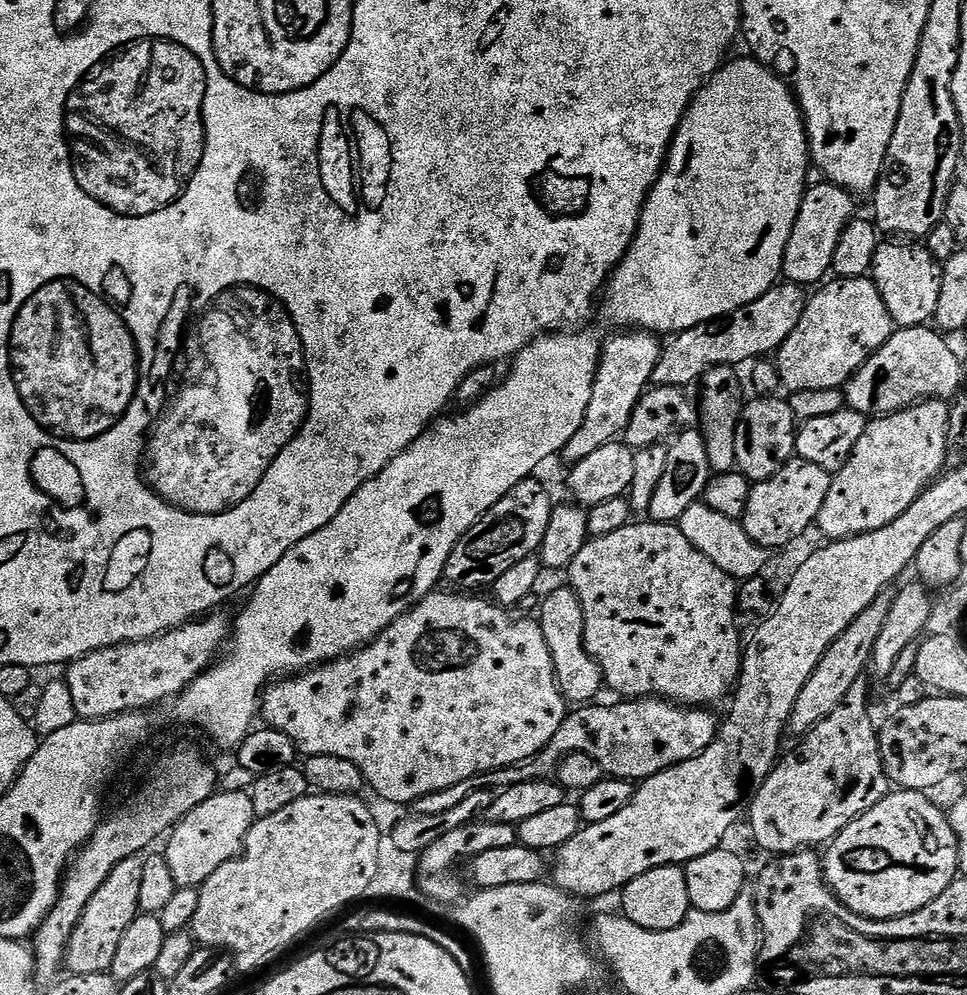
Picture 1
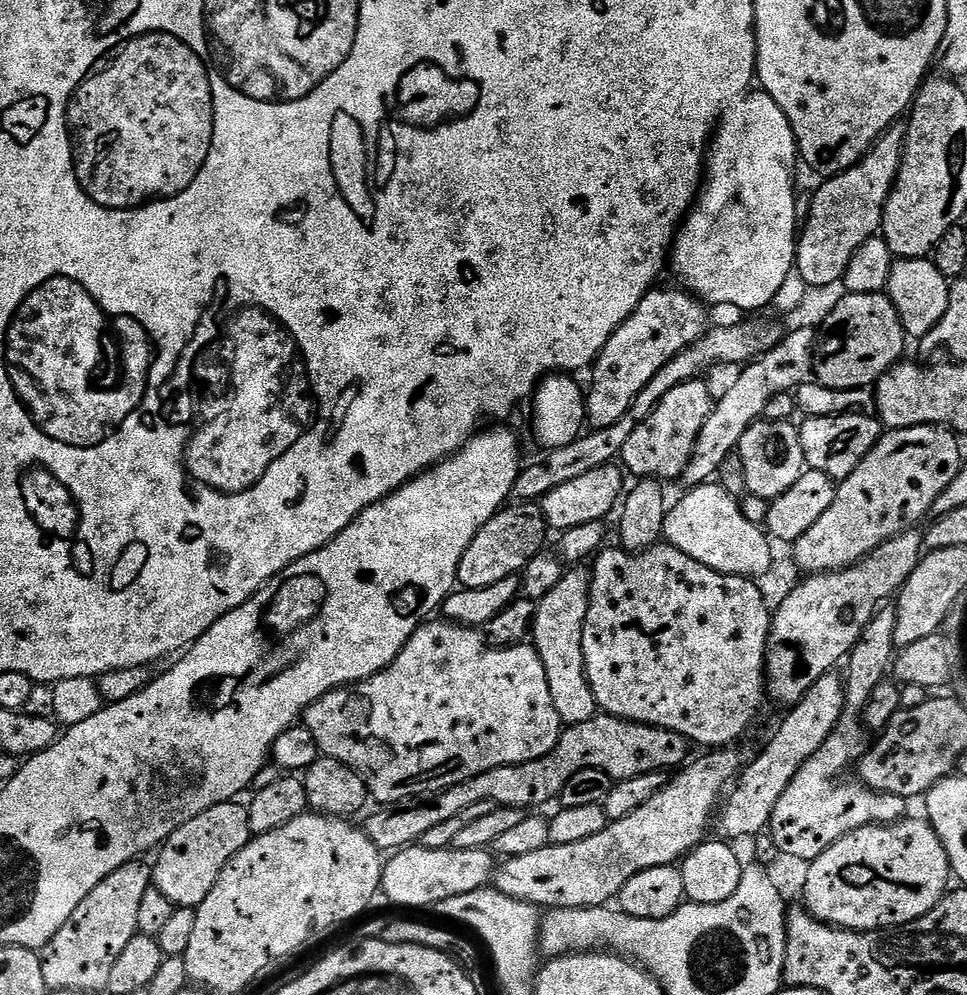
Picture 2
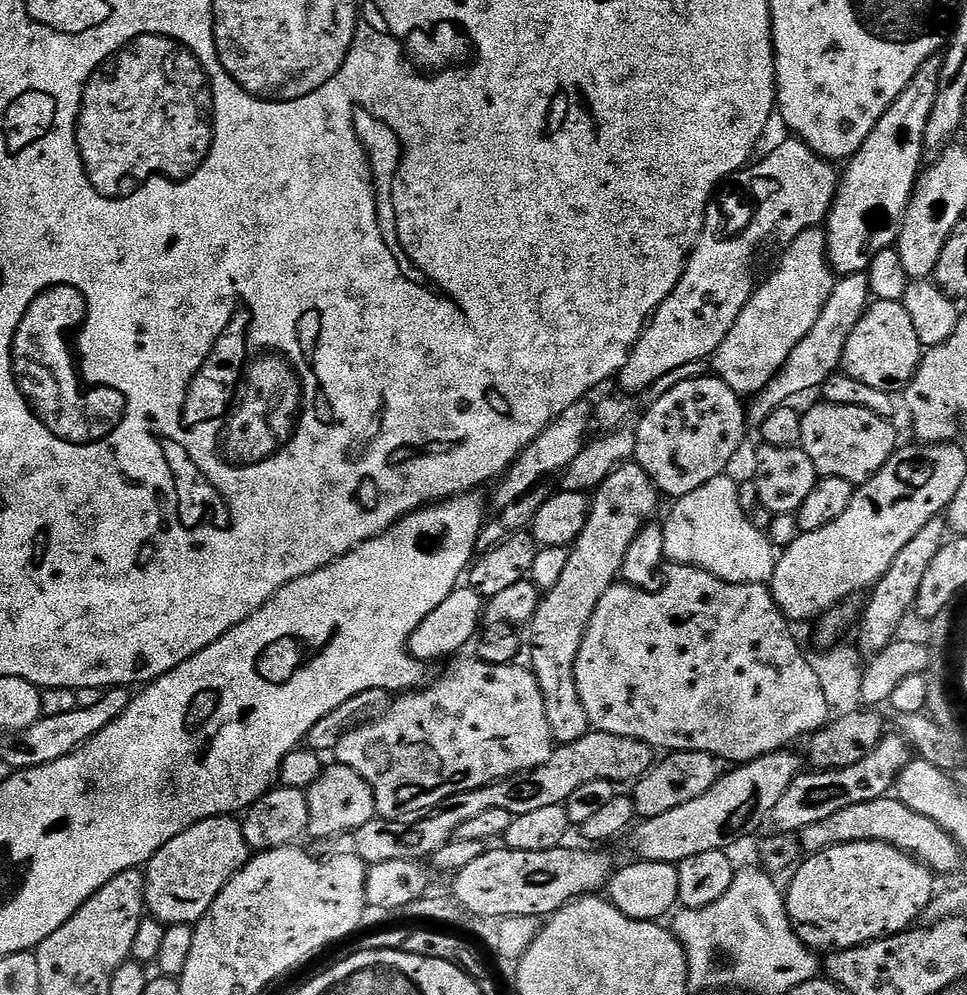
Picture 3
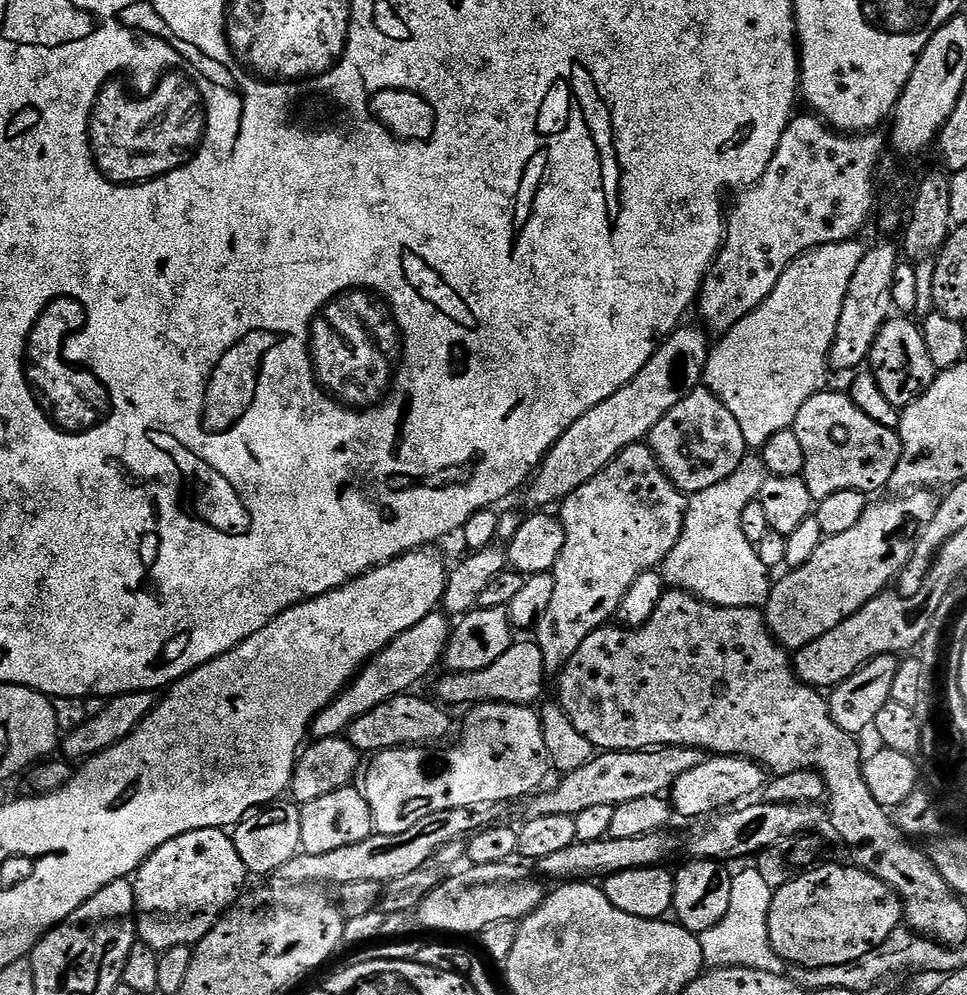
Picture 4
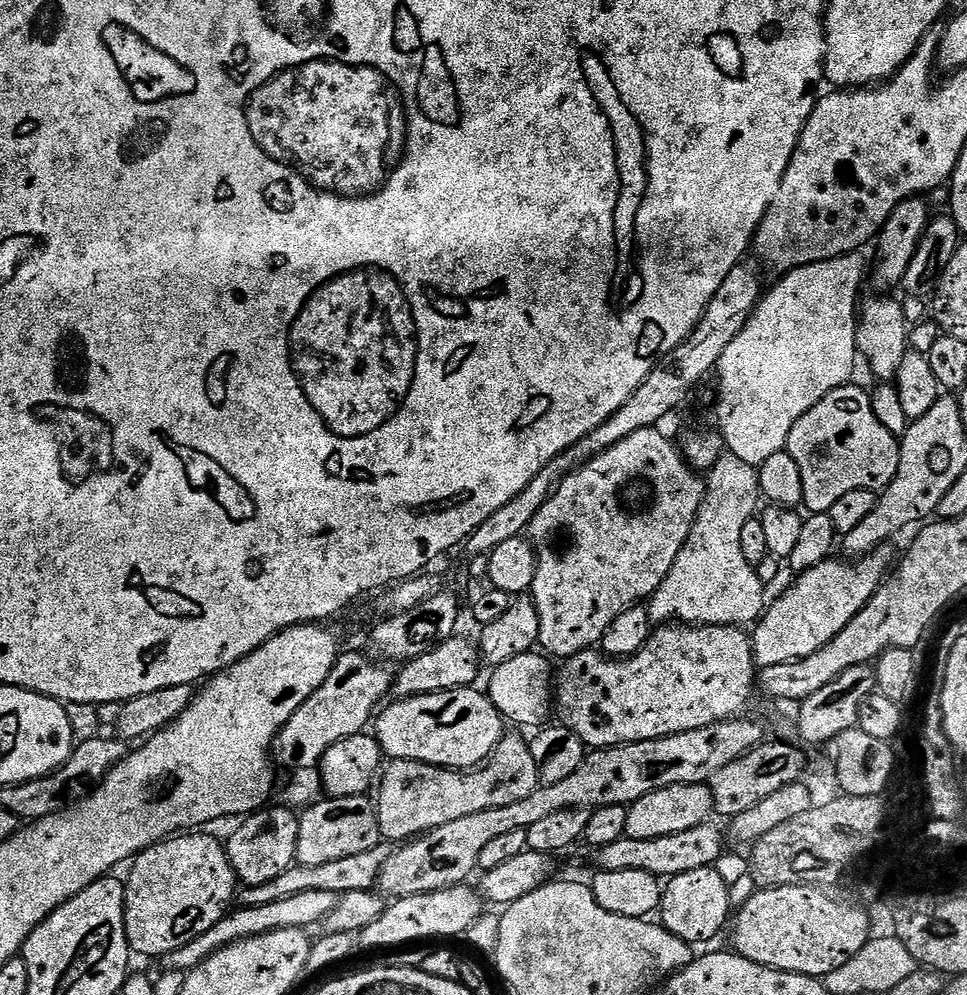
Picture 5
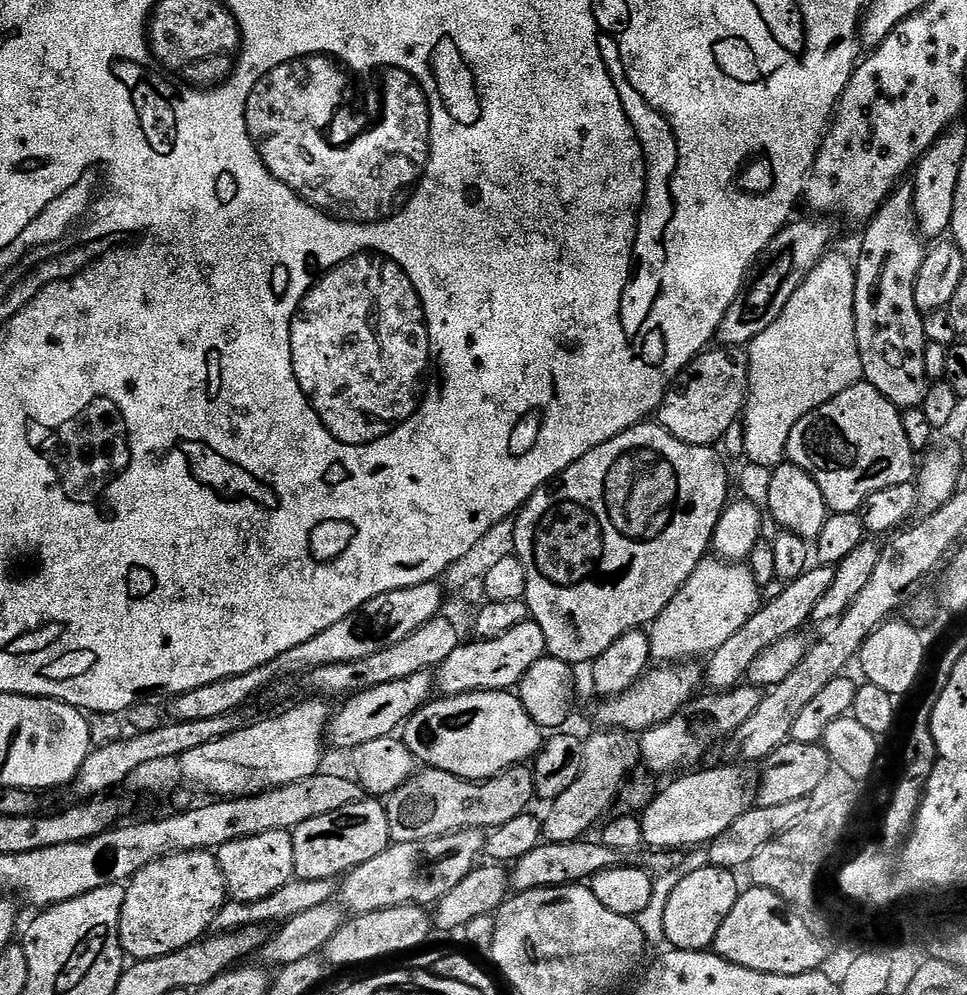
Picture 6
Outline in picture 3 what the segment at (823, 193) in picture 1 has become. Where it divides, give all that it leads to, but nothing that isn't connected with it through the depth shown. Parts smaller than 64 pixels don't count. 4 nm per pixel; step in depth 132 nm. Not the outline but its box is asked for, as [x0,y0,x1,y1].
[826,55,942,277]

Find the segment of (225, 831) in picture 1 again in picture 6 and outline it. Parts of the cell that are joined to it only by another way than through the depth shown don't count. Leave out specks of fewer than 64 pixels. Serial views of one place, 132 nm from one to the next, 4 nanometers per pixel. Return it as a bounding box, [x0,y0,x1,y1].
[120,852,226,961]

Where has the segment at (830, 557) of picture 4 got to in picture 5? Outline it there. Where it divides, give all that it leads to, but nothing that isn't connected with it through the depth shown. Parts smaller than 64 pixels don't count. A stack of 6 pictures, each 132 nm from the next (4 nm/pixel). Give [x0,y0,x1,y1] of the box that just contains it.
[751,546,893,668]

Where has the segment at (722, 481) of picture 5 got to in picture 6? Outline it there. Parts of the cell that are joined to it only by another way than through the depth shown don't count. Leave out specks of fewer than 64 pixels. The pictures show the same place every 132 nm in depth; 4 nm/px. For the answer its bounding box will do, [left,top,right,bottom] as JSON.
[647,558,761,662]

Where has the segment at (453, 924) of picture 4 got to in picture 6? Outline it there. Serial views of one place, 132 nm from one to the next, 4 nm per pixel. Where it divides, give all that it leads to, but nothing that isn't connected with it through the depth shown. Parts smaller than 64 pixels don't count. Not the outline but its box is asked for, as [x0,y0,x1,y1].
[323,904,434,964]

